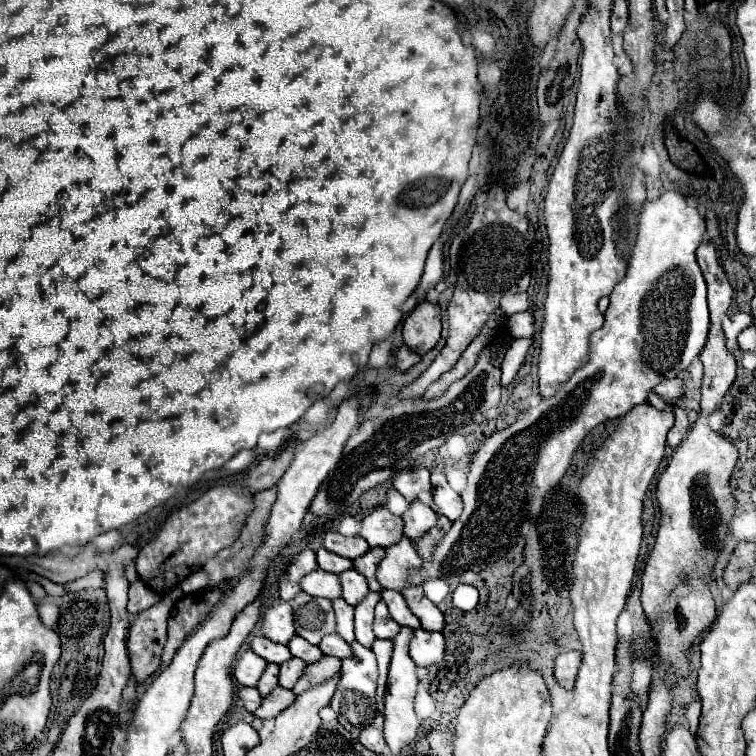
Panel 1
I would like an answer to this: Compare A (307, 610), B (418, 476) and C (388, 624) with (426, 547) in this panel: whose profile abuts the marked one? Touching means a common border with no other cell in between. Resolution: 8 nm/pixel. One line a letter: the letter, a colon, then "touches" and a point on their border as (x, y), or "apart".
A: apart
B: apart
C: apart

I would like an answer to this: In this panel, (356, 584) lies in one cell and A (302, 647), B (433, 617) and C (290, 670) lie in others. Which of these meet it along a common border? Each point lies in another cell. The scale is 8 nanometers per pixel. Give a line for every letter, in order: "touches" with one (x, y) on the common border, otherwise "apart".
A: apart
B: apart
C: apart

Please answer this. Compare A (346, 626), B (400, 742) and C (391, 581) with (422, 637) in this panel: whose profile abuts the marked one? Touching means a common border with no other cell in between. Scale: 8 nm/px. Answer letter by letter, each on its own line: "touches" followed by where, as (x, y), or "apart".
A: apart
B: touches (408, 649)
C: apart

